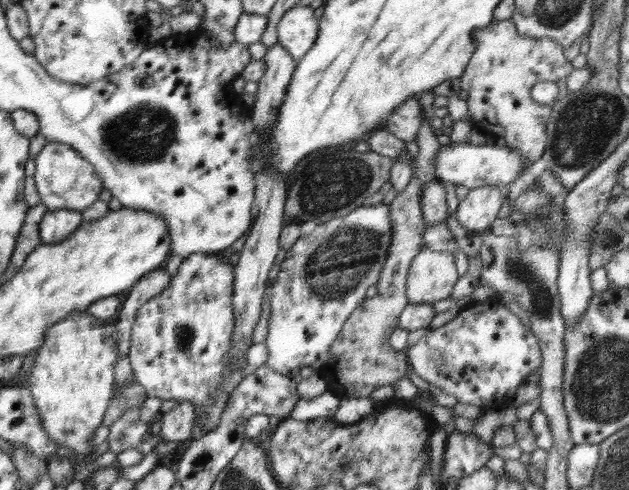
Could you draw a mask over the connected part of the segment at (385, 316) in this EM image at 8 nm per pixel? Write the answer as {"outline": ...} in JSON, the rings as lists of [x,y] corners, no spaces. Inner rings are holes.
{"outline":[[[433,89],[420,93],[418,102],[422,104],[423,120],[420,131],[416,133],[416,171],[413,177],[404,187],[402,193],[398,193],[388,206],[388,214],[392,219],[392,242],[388,248],[386,262],[382,266],[380,278],[376,284],[377,294],[372,299],[366,299],[354,313],[346,320],[341,335],[330,348],[330,359],[327,365],[318,370],[320,378],[326,382],[327,391],[344,398],[366,399],[379,387],[395,385],[397,381],[407,376],[409,362],[406,351],[396,352],[389,344],[392,332],[397,328],[398,318],[402,310],[408,306],[406,296],[407,274],[414,257],[423,249],[422,234],[427,224],[422,218],[422,192],[428,182],[437,180],[434,158],[441,148],[438,143],[437,132],[431,127],[434,118],[434,100],[437,96]]]}

